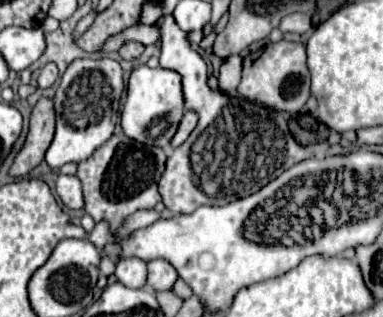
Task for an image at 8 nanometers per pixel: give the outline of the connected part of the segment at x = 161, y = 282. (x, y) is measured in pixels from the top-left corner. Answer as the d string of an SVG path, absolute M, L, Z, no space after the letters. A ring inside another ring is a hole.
M166 259L148 261L148 289L152 291L168 291L178 279L176 269Z

